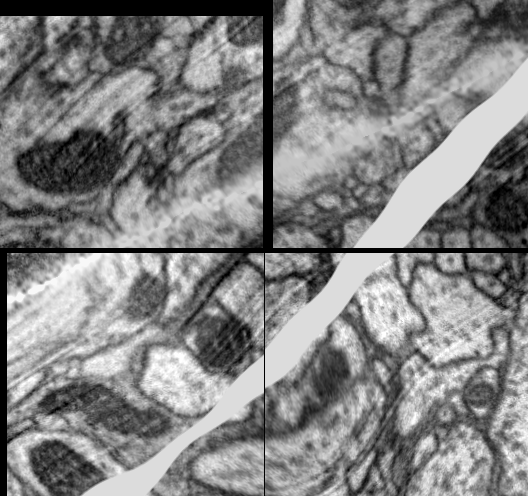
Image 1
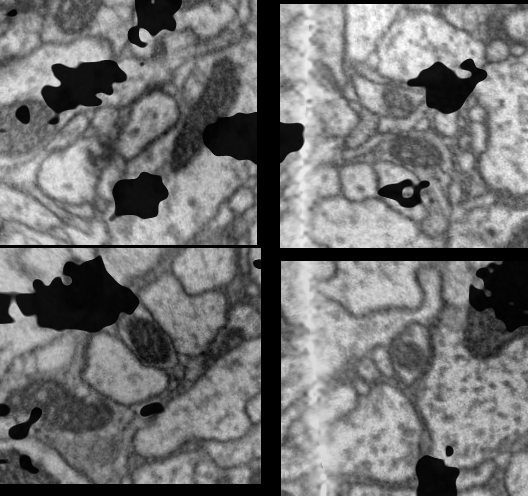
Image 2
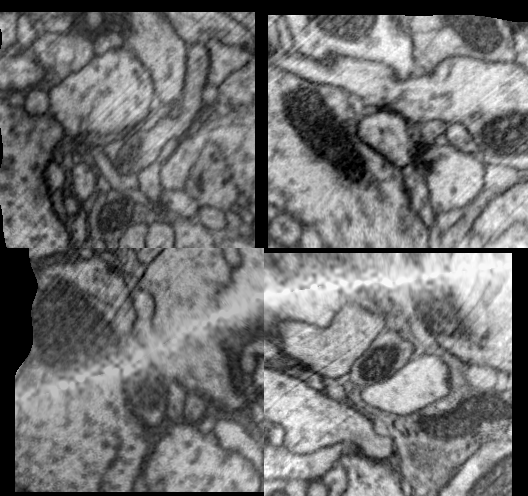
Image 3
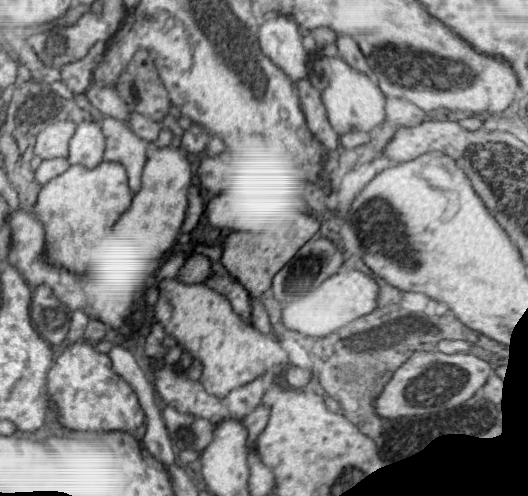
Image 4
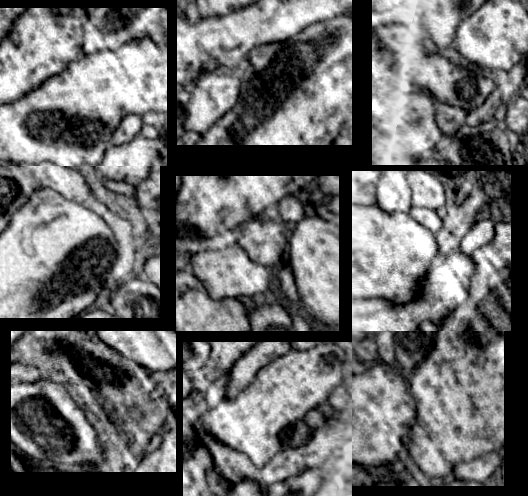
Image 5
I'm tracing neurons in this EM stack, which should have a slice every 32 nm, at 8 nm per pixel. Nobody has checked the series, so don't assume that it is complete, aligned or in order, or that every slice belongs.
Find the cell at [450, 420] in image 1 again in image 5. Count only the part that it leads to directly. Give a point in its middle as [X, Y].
[367, 352]

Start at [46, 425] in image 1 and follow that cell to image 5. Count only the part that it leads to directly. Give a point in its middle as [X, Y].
[17, 374]

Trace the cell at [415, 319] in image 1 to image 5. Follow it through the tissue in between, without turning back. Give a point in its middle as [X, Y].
[325, 284]

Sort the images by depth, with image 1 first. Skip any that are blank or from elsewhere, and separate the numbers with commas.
1, 2, 3, 4, 5

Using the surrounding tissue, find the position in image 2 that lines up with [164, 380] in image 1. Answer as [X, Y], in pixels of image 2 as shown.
[108, 371]

